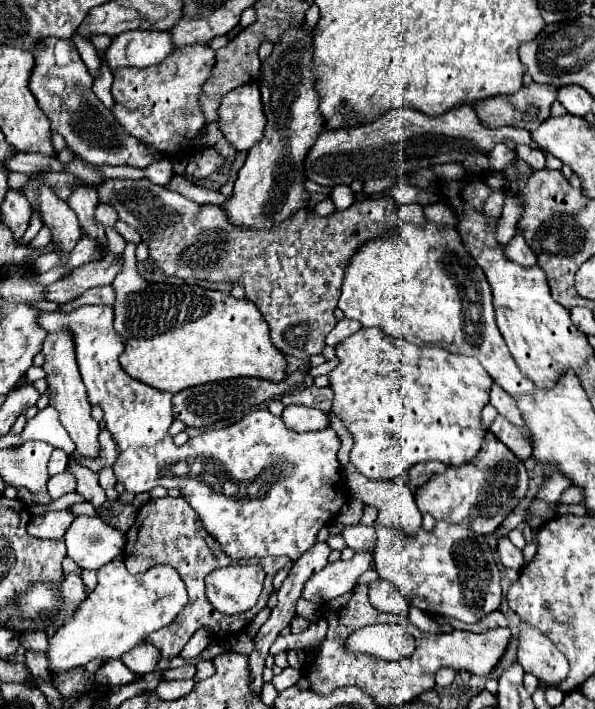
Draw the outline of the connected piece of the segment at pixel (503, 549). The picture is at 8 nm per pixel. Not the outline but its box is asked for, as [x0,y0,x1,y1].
[498,538,524,570]

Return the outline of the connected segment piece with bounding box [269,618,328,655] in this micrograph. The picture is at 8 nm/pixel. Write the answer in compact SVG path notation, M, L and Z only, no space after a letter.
M323 618L310 624L307 630L299 634L288 634L278 636L275 643L271 646L269 654L276 655L281 651L291 649L305 649L306 647L317 646L326 636L328 624Z

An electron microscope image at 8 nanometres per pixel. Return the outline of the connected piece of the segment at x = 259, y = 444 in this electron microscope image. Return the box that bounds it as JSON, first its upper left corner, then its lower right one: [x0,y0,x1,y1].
[38,304,348,560]

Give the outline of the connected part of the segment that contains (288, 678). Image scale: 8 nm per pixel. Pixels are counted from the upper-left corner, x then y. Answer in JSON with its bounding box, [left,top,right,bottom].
[272,666,300,690]

